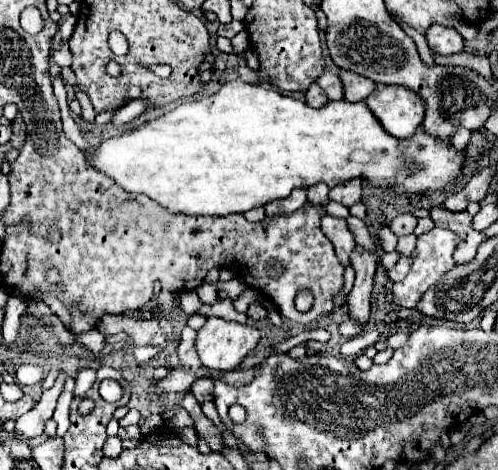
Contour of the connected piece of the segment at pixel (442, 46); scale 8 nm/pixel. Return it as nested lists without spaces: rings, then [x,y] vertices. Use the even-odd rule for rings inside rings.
[[[438,24],[430,26],[424,36],[426,36],[430,50],[438,54],[456,54],[456,52],[462,52],[464,48],[462,36],[450,26],[438,26]]]

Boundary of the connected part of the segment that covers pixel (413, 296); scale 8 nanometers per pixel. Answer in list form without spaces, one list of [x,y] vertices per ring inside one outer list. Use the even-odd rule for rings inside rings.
[[[432,228],[430,232],[418,236],[418,244],[412,252],[412,268],[408,272],[408,276],[402,282],[396,282],[392,286],[392,300],[394,304],[402,306],[402,308],[414,308],[416,302],[422,298],[422,294],[436,282],[442,280],[444,272],[448,272],[450,268],[456,266],[452,252],[458,244],[458,236],[450,230],[442,230],[442,228]]]

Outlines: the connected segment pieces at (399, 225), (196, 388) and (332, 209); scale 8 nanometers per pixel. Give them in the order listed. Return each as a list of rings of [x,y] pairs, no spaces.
[[[402,214],[402,216],[396,216],[392,222],[390,222],[390,230],[396,234],[396,236],[404,236],[404,234],[412,234],[416,228],[416,218],[412,214]]]
[[[200,378],[200,380],[196,380],[196,382],[192,384],[192,394],[194,394],[194,398],[196,398],[198,402],[208,402],[208,400],[212,400],[212,384],[214,384],[214,380],[210,380],[210,378]]]
[[[330,201],[326,206],[325,206],[327,214],[330,214],[331,216],[338,217],[338,218],[344,218],[346,219],[349,215],[349,208],[345,207],[344,205]]]

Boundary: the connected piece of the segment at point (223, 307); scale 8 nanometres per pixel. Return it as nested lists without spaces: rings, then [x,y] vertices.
[[[226,298],[226,300],[218,300],[218,302],[212,304],[212,306],[200,306],[198,314],[206,316],[206,318],[208,318],[208,316],[218,316],[227,321],[238,322],[238,324],[244,324],[244,322],[248,320],[246,314],[240,314],[240,312],[234,310],[234,304],[232,304],[230,298]]]

